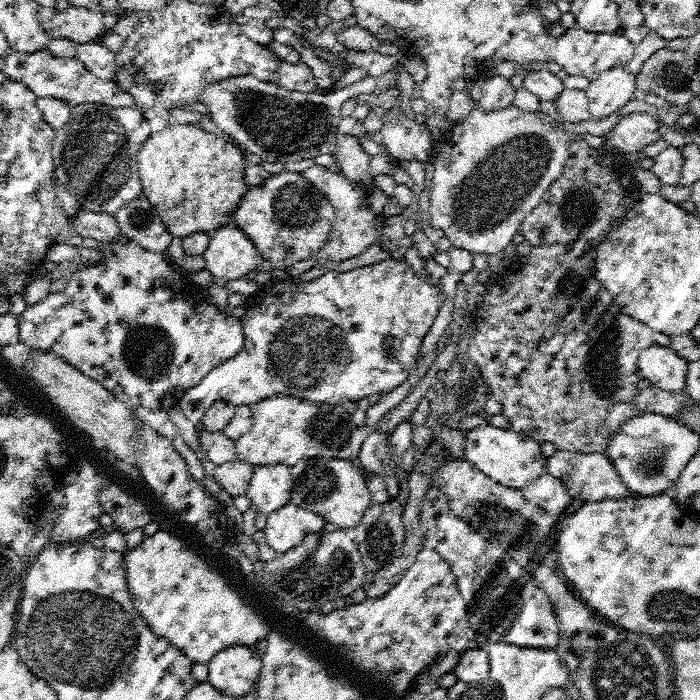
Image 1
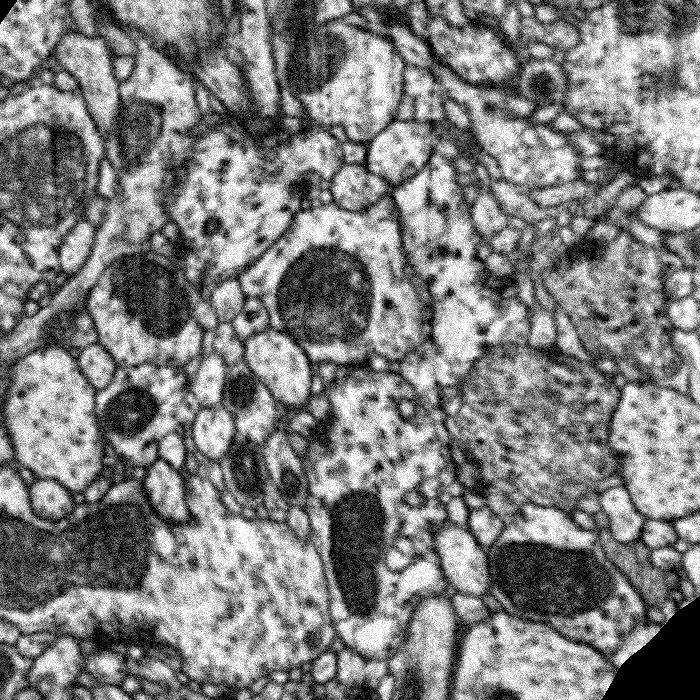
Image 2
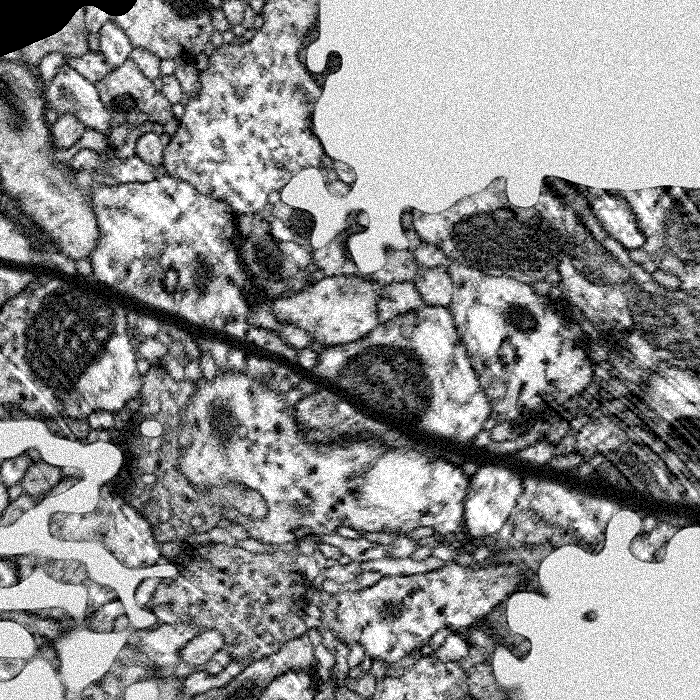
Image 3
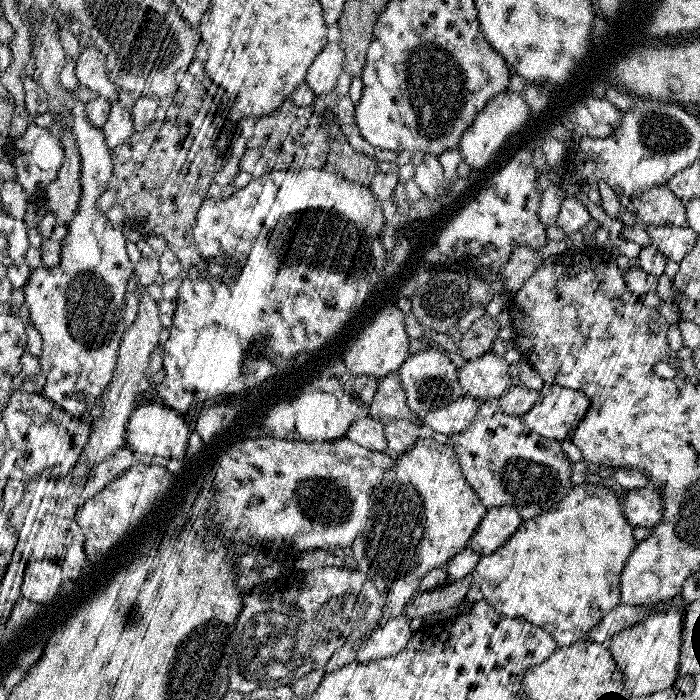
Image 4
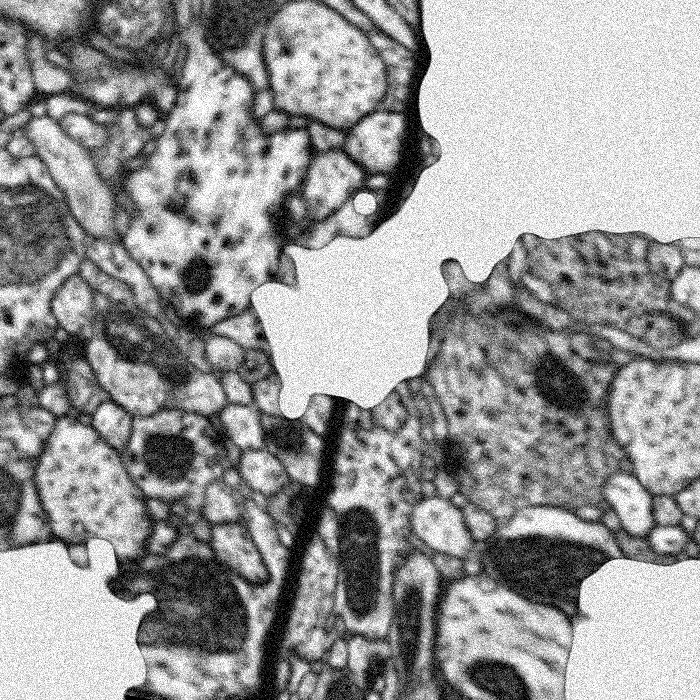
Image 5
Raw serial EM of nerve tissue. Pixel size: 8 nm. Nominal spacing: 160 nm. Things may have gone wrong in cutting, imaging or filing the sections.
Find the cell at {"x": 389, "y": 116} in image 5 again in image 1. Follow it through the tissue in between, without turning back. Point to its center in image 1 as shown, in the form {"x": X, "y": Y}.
{"x": 288, "y": 222}

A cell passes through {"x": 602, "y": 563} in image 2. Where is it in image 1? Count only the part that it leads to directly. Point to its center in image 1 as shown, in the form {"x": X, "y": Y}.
{"x": 650, "y": 451}

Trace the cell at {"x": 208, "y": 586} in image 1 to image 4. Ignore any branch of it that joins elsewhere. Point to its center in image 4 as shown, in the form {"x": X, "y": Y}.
{"x": 562, "y": 574}

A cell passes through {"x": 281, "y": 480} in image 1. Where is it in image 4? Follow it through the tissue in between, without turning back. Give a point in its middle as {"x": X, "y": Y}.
{"x": 452, "y": 420}

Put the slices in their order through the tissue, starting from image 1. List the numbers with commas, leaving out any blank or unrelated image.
1, 5, 2, 3, 4

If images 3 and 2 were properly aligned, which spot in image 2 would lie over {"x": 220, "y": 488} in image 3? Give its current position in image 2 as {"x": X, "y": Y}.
{"x": 517, "y": 367}

